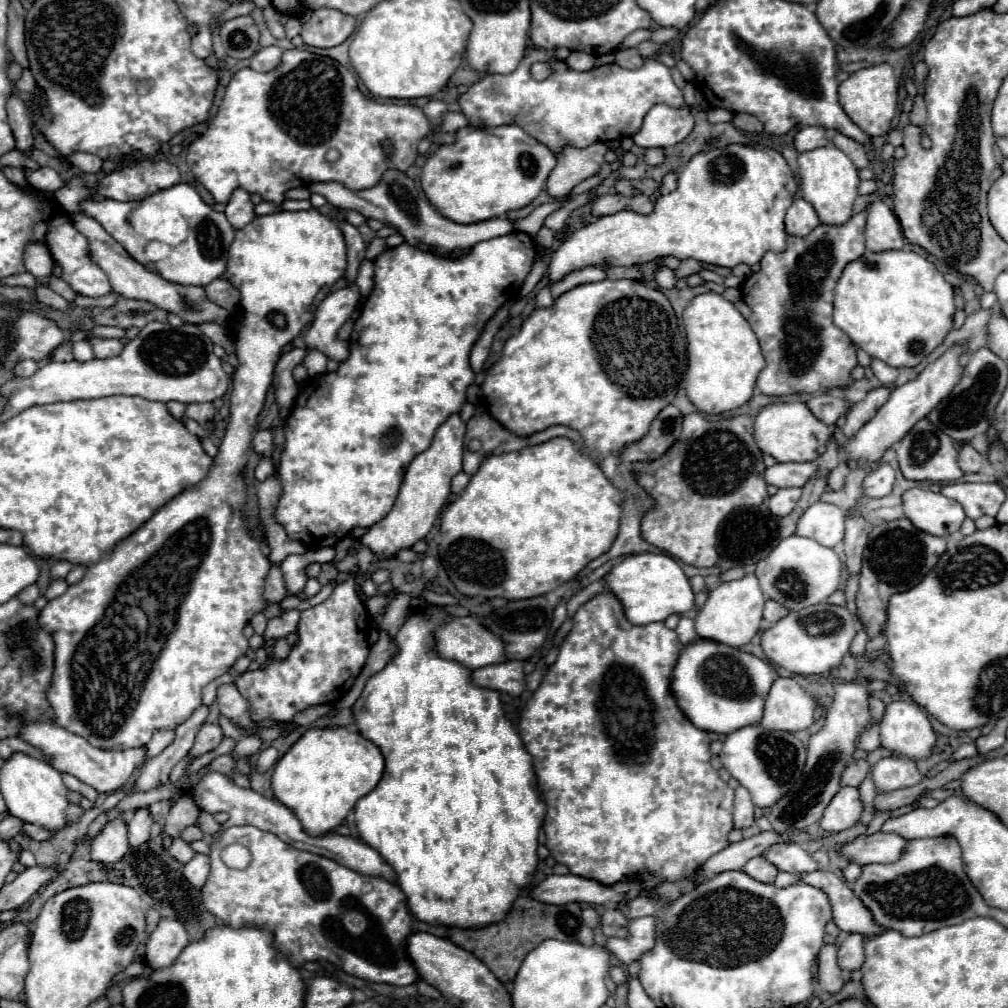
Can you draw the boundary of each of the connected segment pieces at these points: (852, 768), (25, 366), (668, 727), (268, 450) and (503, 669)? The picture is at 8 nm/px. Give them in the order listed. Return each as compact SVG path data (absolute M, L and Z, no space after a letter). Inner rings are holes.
M855 760L853 764L847 766L847 772L843 772L843 784L841 786L859 786L867 774L869 774L869 764L867 760Z
M23 360L23 362L19 362L19 364L15 366L15 376L19 376L19 378L33 376L33 374L37 372L37 368L39 368L37 362L33 362L33 360Z
M601 592L593 598L589 598L573 616L573 628L559 646L559 654L553 666L549 666L543 682L532 693L529 702L525 704L525 712L521 714L519 722L519 736L527 748L527 752L533 756L533 770L537 776L539 788L545 792L545 824L543 830L547 834L547 848L557 863L569 866L571 874L579 874L585 878L599 880L603 884L613 884L621 878L635 876L635 874L649 874L645 880L645 888L653 888L665 880L681 880L689 878L701 862L717 854L719 850L727 848L727 834L733 830L733 790L727 786L727 782L719 780L717 770L711 766L711 754L709 754L709 734L705 730L695 728L675 706L673 694L671 694L671 670L679 658L683 644L679 642L675 630L669 630L665 624L647 624L647 626L635 626L625 618L623 604L613 592Z
M257 430L253 436L253 450L257 454L273 454L273 432L271 430Z
M513 660L503 664L491 664L487 668L477 668L471 672L471 680L481 688L495 688L499 692L507 692L511 696L519 696L525 688L525 661Z

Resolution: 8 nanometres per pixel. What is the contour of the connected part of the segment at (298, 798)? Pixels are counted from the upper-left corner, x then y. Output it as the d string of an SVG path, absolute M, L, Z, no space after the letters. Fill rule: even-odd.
M343 726L311 728L277 760L271 788L275 798L293 810L309 834L321 836L335 830L345 820L355 802L375 788L383 770L383 754L359 732L351 732Z

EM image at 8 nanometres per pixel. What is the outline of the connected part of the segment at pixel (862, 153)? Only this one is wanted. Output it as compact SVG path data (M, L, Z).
M835 134L833 144L835 144L839 150L843 150L843 152L853 160L853 164L855 164L859 170L871 166L871 160L869 160L869 156L867 156L867 148L865 148L863 144L859 144L857 140L851 140L851 138L843 136L843 134Z

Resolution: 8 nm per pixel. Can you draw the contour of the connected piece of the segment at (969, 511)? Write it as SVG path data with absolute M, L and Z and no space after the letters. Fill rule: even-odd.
M945 484L941 486L941 494L959 502L965 514L971 520L977 520L983 514L997 516L1001 504L1005 502L1005 490L999 484Z

